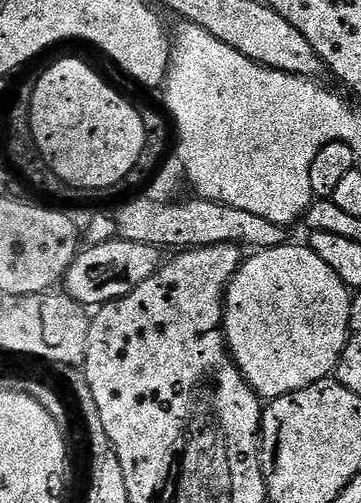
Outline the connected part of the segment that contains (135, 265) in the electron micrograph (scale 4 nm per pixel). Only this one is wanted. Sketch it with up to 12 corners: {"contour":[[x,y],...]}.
{"contour":[[122,239],[84,248],[65,292],[85,307],[129,295],[156,273],[154,245]]}

